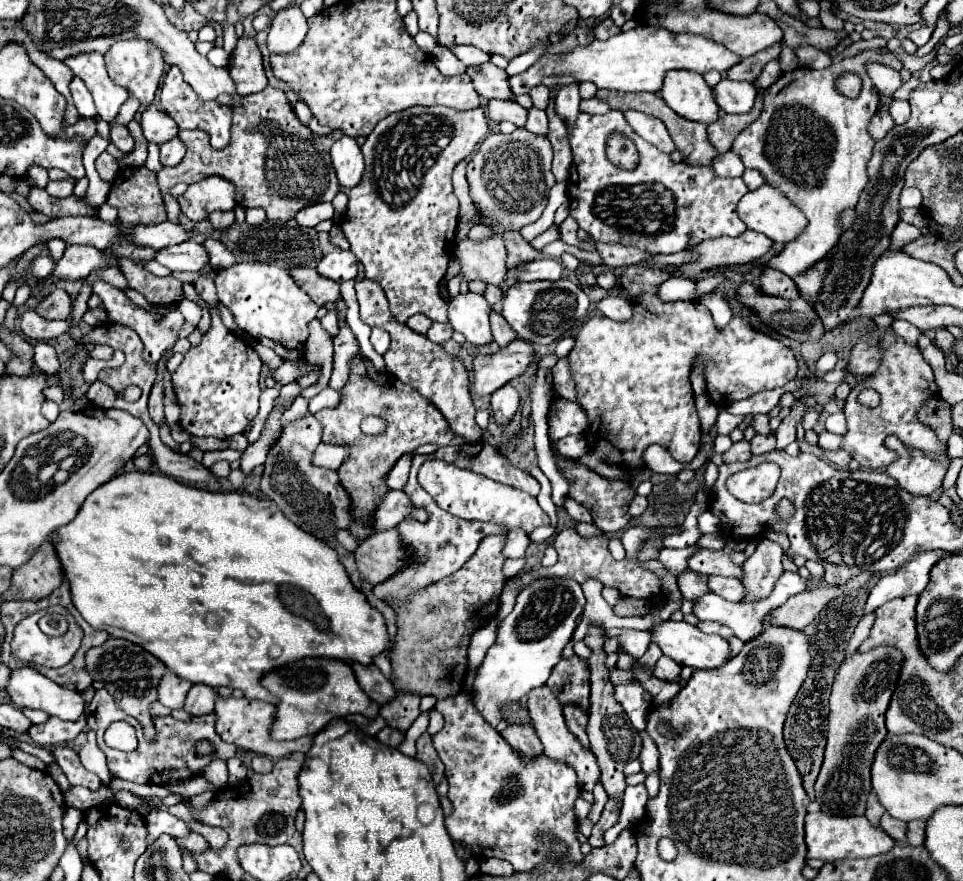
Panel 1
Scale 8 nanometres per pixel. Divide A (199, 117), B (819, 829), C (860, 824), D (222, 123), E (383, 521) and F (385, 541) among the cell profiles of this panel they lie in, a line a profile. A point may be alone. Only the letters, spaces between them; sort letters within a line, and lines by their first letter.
A D
B C
E
F

